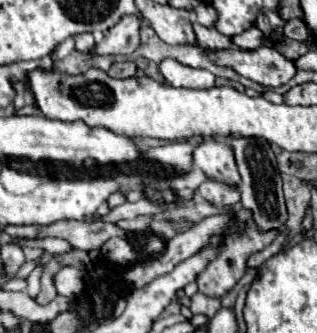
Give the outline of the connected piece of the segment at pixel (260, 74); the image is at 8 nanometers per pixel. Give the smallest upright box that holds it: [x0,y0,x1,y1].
[210,46,294,88]

